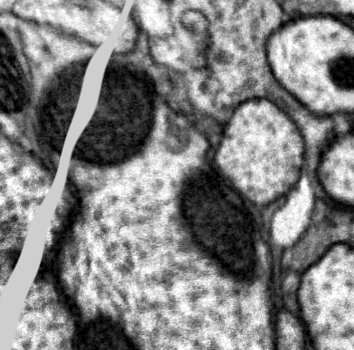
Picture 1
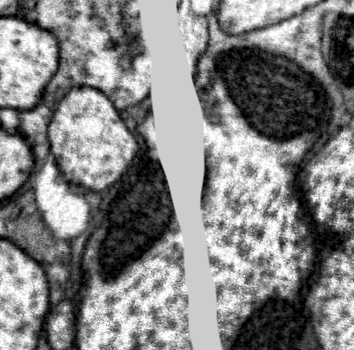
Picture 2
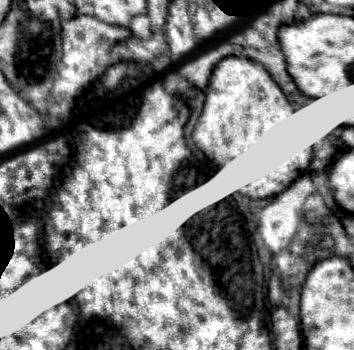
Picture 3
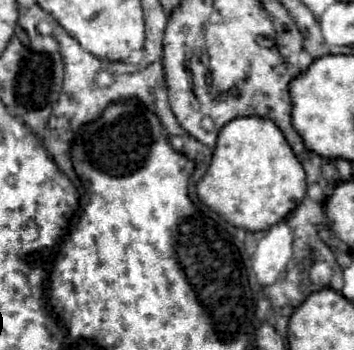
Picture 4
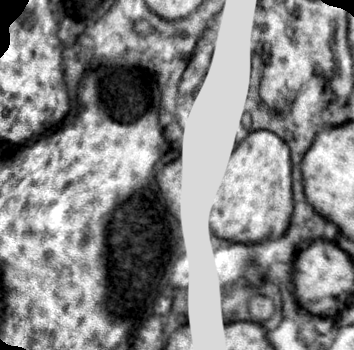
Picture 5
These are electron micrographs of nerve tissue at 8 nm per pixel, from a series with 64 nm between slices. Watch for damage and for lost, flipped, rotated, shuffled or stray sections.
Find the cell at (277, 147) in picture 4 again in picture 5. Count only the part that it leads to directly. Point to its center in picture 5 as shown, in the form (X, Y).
(247, 195)

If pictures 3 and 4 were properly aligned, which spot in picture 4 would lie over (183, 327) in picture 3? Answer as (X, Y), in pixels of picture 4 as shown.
(168, 339)

